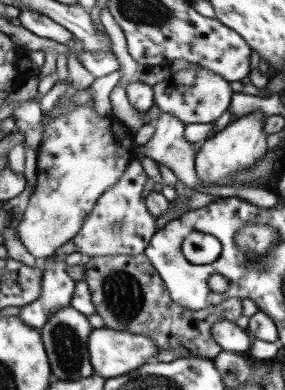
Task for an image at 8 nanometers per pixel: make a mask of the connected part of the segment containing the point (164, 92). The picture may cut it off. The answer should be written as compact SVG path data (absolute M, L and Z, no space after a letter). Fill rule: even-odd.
M204 67L201 70L180 70L153 87L154 102L162 113L170 113L185 124L214 123L223 113L232 110L233 89L226 79Z

